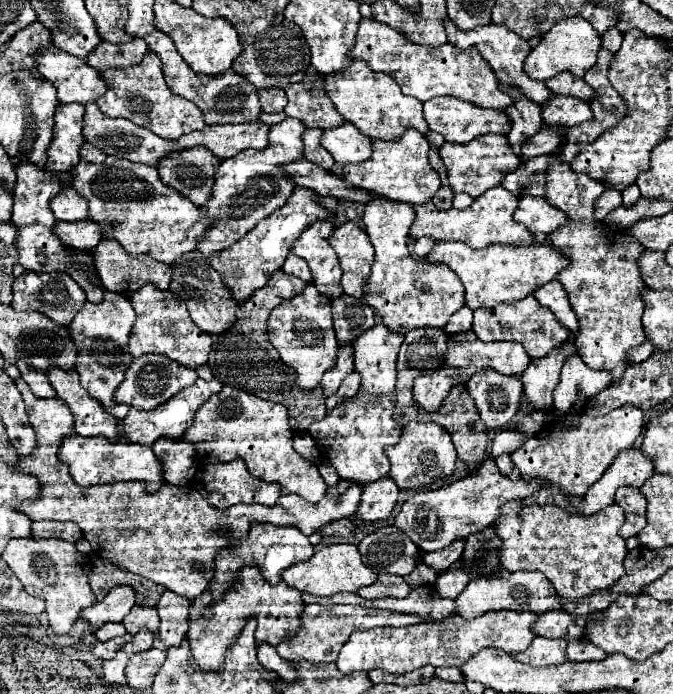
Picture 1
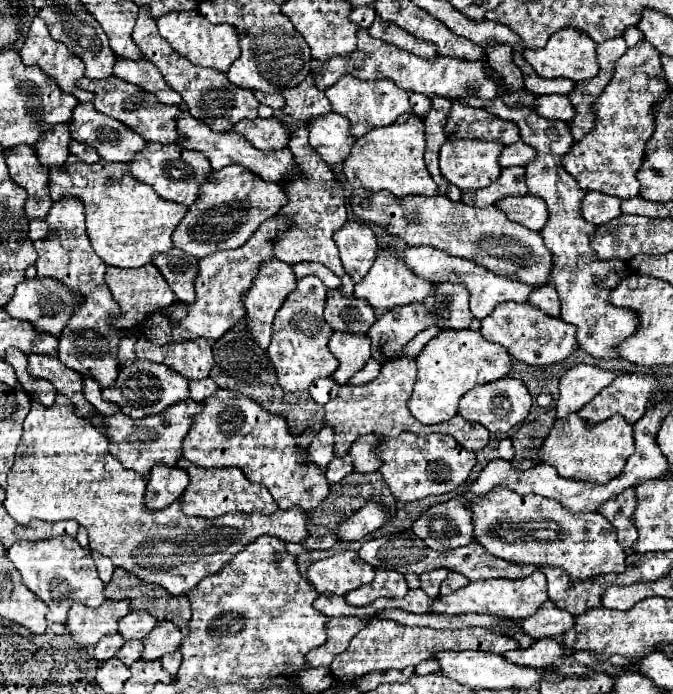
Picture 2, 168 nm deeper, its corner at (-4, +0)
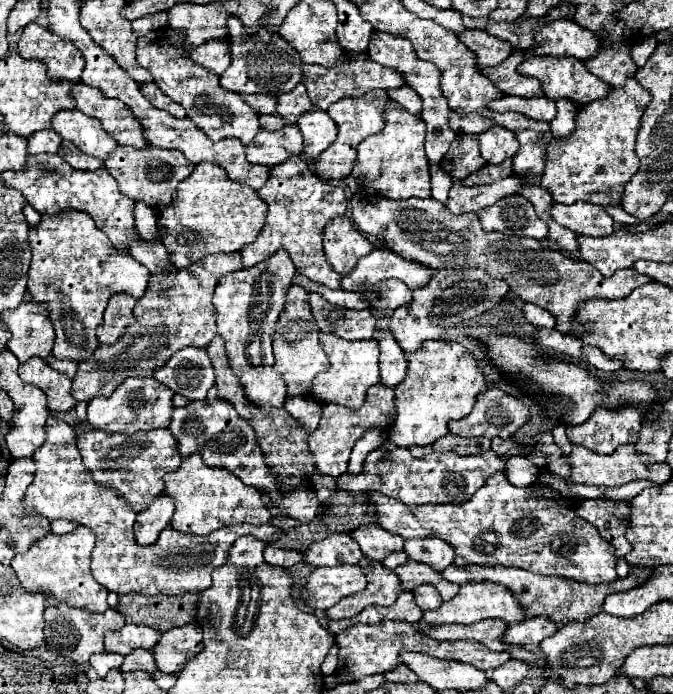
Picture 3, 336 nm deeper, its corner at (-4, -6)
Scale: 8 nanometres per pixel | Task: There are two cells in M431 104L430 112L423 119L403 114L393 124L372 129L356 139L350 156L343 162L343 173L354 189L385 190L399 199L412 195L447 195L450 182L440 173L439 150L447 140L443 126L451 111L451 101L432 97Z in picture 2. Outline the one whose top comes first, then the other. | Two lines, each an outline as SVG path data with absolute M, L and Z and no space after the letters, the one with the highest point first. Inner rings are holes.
M432 97L431 104L430 112L423 118L426 142L424 160L427 172L438 186L438 195L446 196L450 182L446 181L442 173L440 173L439 150L447 140L443 126L447 123L447 117L449 111L451 111L451 101L449 98Z
M403 114L393 124L372 129L356 139L350 156L343 162L343 173L354 189L385 190L399 199L412 195L438 195L438 186L427 172L425 149L423 119L416 115Z

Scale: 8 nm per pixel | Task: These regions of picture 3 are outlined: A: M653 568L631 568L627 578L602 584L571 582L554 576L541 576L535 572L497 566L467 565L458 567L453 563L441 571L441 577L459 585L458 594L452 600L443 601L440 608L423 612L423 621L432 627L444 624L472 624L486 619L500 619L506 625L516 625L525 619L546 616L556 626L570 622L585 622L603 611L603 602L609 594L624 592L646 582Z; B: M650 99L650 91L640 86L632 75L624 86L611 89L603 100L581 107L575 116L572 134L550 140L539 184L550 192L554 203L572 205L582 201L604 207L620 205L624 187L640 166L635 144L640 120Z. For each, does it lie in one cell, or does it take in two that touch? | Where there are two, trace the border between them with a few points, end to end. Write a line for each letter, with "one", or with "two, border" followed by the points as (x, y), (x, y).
A: two, border (459, 585), (471, 580), (489, 580), (501, 583), (514, 596), (527, 618)
B: one

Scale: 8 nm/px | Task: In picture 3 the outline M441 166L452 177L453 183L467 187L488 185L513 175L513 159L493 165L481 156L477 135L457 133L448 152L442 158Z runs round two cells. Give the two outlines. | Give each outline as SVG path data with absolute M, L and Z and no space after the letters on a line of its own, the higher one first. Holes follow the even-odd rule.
M457 133L441 161L441 166L449 172L453 183L465 181L476 173L476 170L483 169L486 164L487 162L481 156L477 135L461 133Z
M508 158L497 165L486 164L483 169L476 170L476 173L473 173L465 181L460 181L460 184L467 187L488 185L513 174L513 159Z

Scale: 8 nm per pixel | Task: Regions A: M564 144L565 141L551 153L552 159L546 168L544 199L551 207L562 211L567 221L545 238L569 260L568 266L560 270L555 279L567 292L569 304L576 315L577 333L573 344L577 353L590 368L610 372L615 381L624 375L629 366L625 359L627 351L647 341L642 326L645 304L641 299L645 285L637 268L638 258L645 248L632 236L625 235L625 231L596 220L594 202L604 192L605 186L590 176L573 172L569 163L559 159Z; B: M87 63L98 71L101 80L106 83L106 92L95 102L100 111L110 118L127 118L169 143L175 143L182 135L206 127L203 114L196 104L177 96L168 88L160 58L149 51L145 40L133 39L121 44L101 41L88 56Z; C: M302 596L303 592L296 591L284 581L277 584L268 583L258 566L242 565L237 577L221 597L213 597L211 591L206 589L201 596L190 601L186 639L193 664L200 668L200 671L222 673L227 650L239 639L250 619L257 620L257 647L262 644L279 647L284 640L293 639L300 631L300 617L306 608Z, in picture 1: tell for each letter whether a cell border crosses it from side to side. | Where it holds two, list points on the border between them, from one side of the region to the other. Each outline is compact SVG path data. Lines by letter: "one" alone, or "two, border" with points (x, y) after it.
A: one
B: two, border (149, 51), (142, 61), (135, 66), (110, 67), (98, 72)
C: one

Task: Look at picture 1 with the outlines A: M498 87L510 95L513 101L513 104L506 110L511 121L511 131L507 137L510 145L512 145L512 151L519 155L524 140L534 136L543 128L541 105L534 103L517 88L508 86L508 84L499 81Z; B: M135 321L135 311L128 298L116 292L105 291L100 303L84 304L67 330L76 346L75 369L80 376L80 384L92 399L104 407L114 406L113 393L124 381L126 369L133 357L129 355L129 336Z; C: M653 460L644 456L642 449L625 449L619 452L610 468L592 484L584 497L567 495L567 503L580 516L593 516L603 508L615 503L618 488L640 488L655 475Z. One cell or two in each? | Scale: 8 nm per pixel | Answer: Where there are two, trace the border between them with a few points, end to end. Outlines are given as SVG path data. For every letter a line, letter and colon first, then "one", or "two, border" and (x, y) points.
A: one
B: one
C: one

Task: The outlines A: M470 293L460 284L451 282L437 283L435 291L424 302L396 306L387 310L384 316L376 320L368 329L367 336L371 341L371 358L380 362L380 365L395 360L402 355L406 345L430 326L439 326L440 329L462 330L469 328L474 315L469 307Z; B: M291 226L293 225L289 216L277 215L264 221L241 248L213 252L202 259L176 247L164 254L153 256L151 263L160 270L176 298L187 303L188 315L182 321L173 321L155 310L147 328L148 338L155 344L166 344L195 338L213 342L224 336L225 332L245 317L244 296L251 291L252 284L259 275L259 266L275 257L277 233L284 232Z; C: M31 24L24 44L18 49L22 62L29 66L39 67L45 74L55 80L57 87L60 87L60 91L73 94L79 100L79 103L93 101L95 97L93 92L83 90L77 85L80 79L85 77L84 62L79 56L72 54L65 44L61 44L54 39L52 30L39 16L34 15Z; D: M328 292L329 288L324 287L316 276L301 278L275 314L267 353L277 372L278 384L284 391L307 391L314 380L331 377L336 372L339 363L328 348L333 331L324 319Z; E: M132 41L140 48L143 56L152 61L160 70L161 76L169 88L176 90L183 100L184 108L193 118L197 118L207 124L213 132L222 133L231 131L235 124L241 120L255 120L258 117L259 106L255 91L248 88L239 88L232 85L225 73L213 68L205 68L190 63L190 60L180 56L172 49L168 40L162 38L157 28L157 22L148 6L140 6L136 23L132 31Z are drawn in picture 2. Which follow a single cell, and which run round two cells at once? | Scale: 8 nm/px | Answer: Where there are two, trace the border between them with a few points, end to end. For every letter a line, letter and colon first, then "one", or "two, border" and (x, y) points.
A: one
B: two, border (199, 259), (197, 261), (198, 266), (194, 285), (195, 299), (187, 304)
C: one
D: one
E: one

